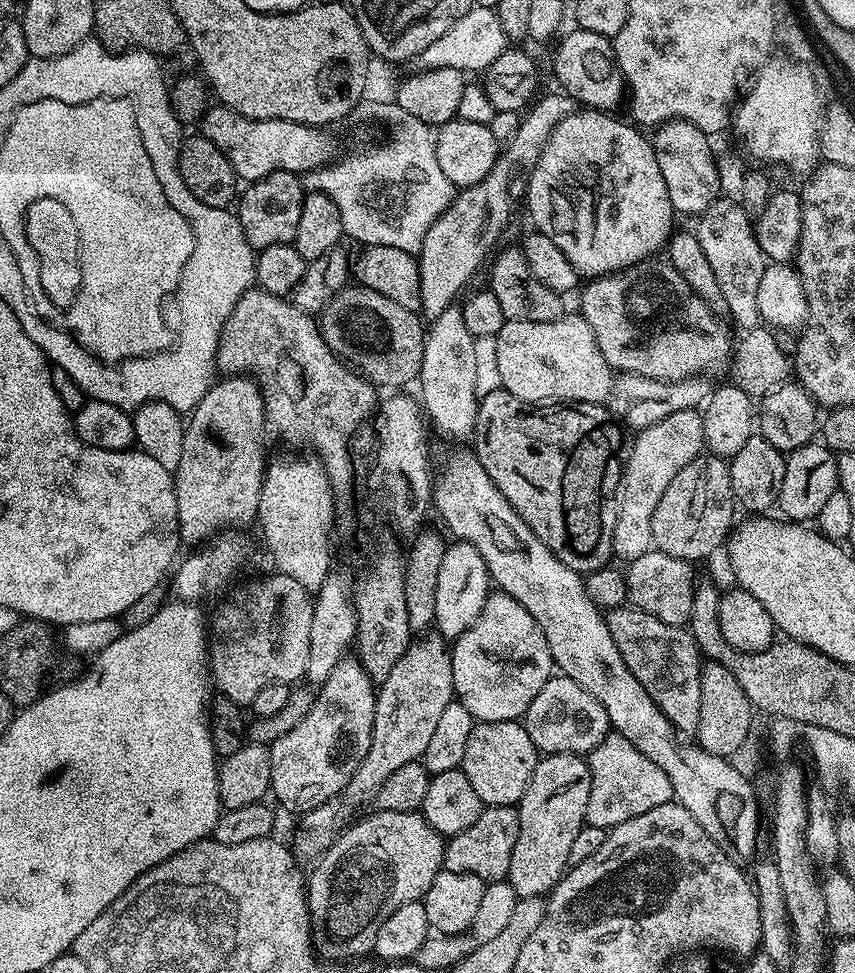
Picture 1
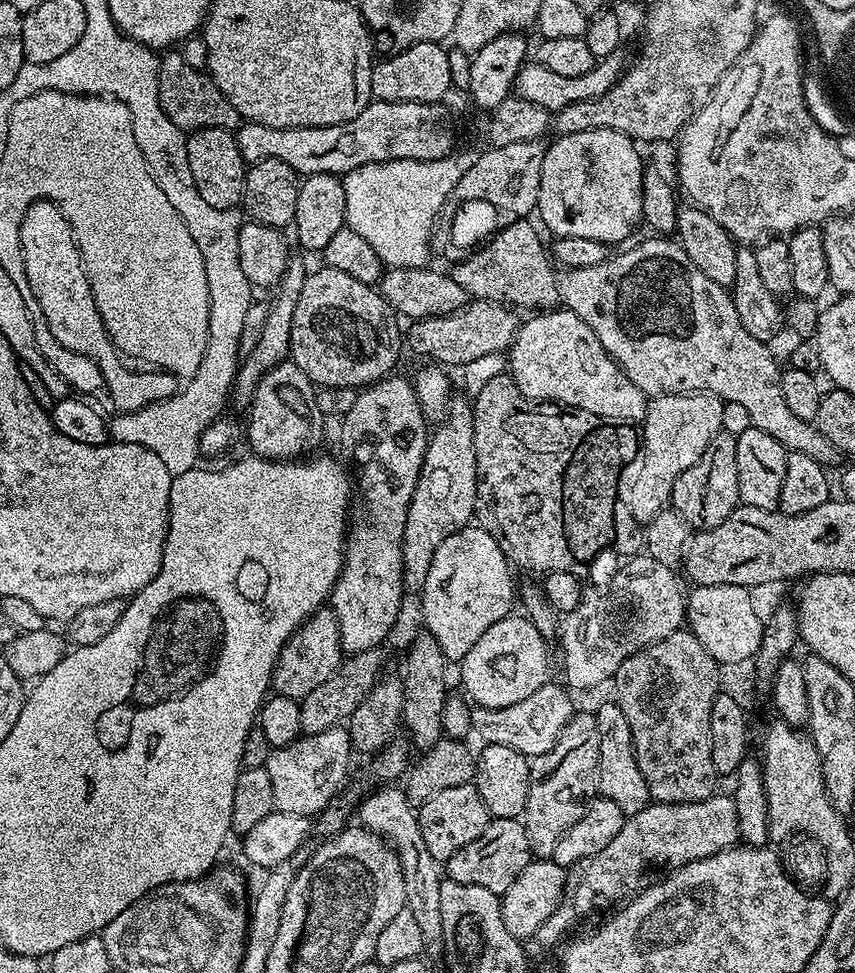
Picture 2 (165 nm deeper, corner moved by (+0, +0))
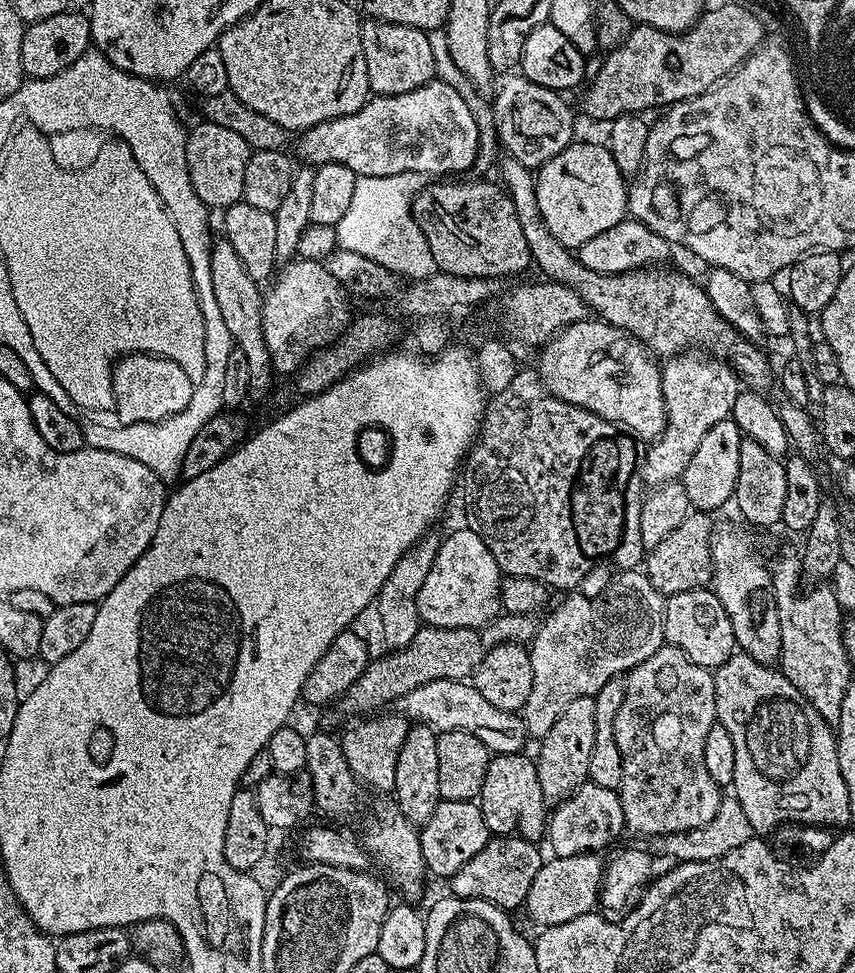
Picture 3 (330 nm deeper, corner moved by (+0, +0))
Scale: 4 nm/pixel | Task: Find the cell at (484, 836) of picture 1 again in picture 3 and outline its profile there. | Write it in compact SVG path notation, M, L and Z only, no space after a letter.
M493 835L486 846L482 846L482 850L478 850L478 854L474 854L466 866L462 866L462 870L447 877L447 891L458 898L485 900L495 908L519 909L530 894L530 886L534 883L538 870L544 865L545 857L540 856L536 847L533 841L523 840L520 836Z

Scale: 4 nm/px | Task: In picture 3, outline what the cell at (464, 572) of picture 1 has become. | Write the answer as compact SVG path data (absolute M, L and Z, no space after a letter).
M461 526L457 532L452 532L448 537L443 537L440 540L440 548L436 551L436 557L434 558L434 566L430 566L430 574L426 574L426 582L422 582L422 590L418 590L418 610L420 611L421 621L425 625L433 628L478 628L481 630L487 629L488 625L501 615L502 609L500 607L500 582L502 579L502 573L498 562L494 558L494 554L490 554L490 550L486 546L486 542L482 542L482 538L478 534L474 534L471 528L467 526Z

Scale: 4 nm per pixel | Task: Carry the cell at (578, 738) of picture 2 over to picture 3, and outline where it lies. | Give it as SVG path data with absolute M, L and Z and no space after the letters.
M579 696L562 710L558 722L539 741L540 756L535 757L538 780L542 782L542 794L549 805L555 806L572 795L588 780L590 754L594 754L596 733L596 701L590 696Z

